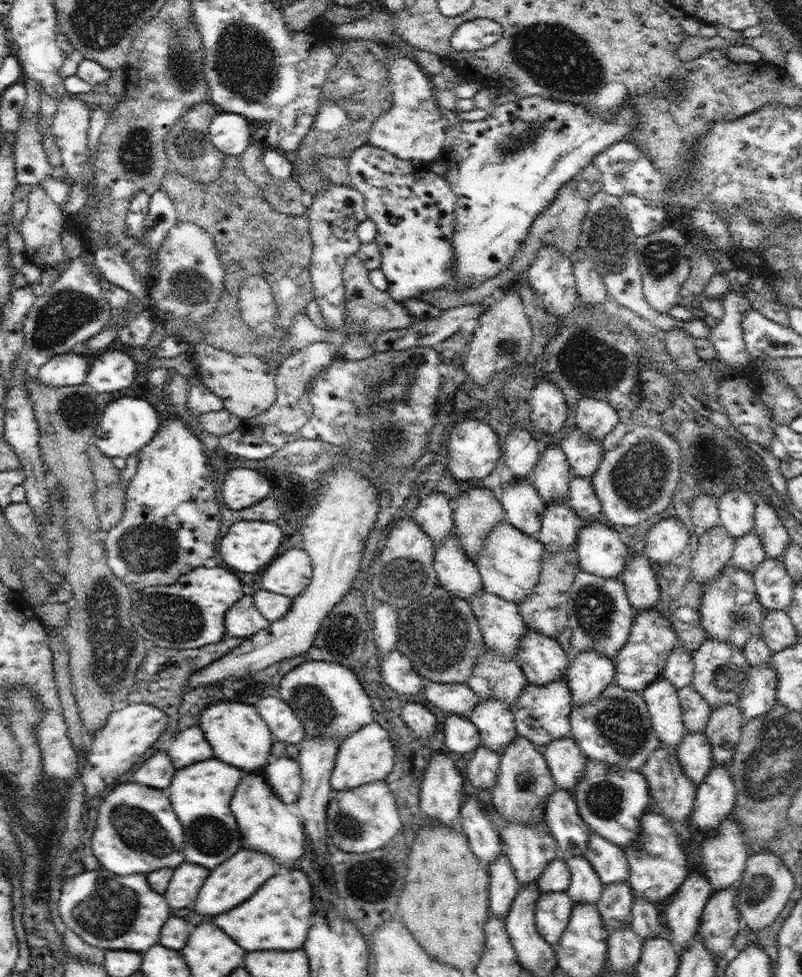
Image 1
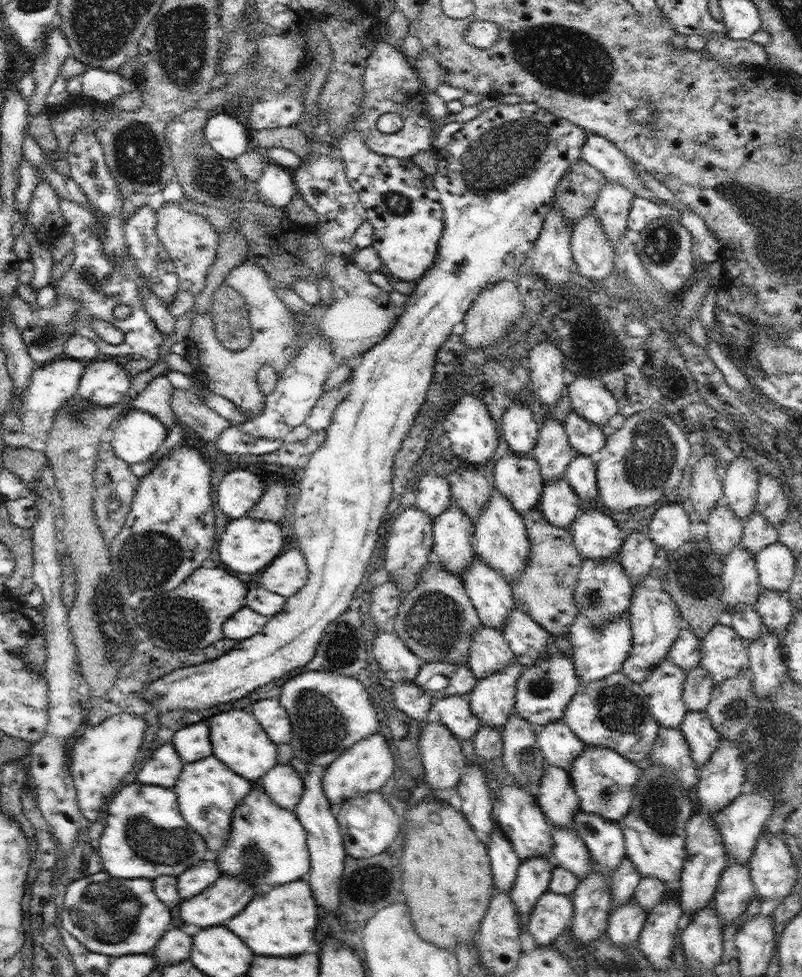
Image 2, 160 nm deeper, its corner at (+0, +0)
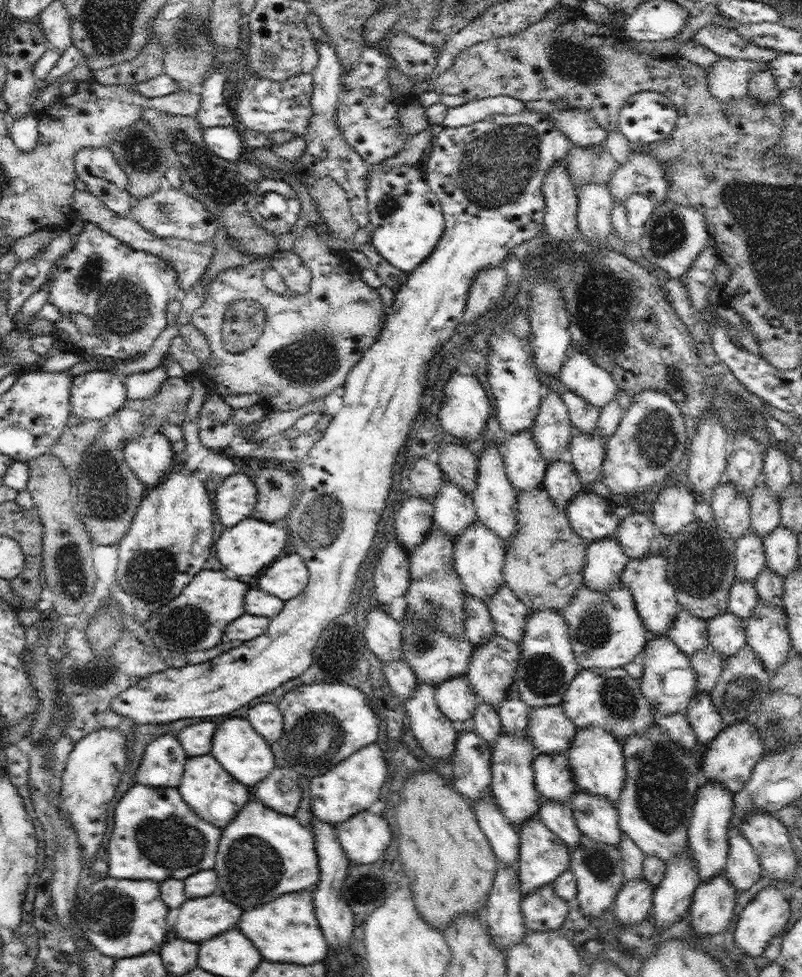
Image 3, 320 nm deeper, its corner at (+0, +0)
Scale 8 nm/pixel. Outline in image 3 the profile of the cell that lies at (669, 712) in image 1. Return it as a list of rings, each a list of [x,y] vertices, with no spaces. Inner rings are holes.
[[[666,635],[649,640],[641,655],[643,675],[640,678],[641,693],[653,706],[654,712],[672,714],[685,711],[697,693],[697,674],[689,656],[680,652],[673,640]]]

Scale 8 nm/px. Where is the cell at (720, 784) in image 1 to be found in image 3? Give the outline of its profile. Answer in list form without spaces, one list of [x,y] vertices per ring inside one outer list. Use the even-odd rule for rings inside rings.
[[[750,719],[728,725],[721,731],[719,736],[709,744],[701,768],[705,772],[708,783],[725,786],[725,789],[730,790],[731,793],[738,794],[749,781],[754,767],[766,754],[765,748],[756,734],[757,728]]]

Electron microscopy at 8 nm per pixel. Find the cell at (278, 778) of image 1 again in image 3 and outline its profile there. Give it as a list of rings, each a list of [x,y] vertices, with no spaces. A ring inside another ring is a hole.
[[[274,767],[274,770],[258,783],[254,796],[268,808],[294,817],[296,812],[300,812],[298,804],[302,791],[299,773],[292,767]]]

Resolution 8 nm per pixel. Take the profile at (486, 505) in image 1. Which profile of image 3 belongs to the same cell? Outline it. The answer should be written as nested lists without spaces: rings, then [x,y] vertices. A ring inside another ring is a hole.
[[[448,442],[439,449],[437,464],[442,470],[443,480],[452,480],[458,488],[471,495],[478,482],[478,462],[464,442]]]

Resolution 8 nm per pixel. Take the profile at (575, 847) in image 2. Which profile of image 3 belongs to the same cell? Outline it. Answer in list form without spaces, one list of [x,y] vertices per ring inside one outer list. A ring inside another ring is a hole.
[[[541,797],[541,805],[536,815],[564,841],[570,852],[579,845],[581,832],[570,804],[548,801]]]

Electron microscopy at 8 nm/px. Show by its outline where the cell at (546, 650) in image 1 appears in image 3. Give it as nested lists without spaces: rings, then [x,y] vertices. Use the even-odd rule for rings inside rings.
[[[504,583],[496,596],[487,600],[487,607],[494,621],[495,632],[521,646],[529,608],[513,594]]]

